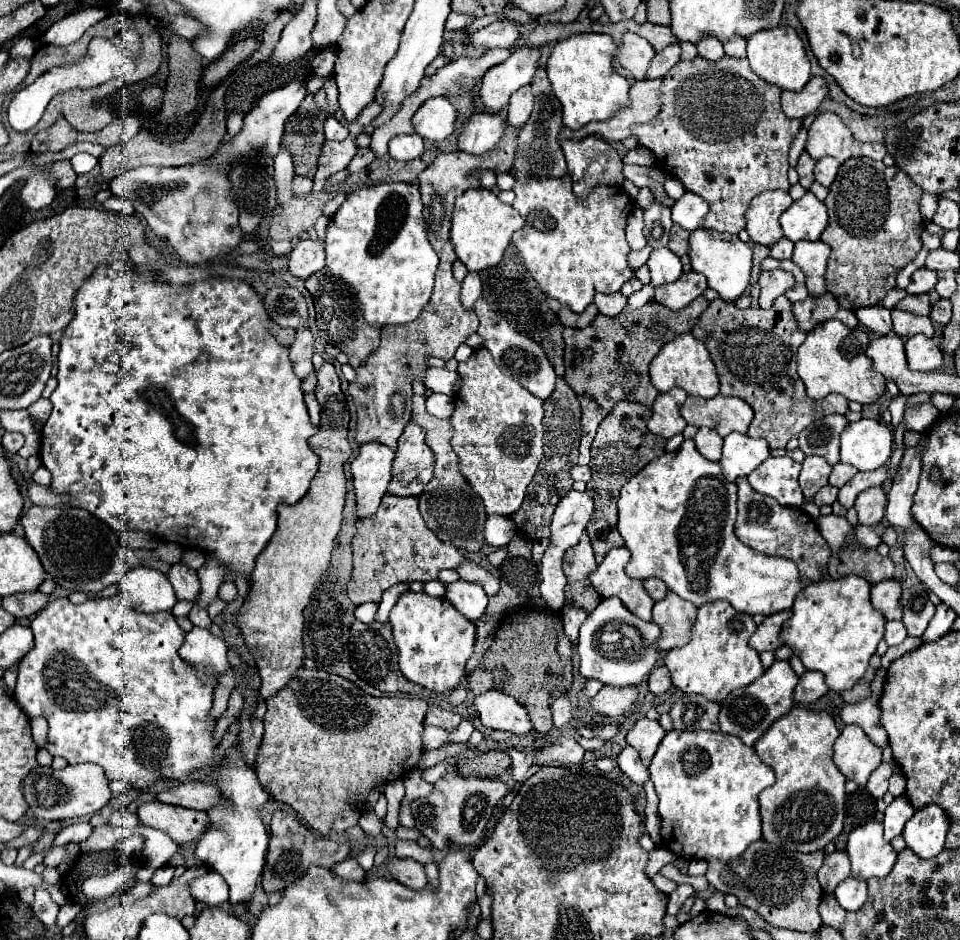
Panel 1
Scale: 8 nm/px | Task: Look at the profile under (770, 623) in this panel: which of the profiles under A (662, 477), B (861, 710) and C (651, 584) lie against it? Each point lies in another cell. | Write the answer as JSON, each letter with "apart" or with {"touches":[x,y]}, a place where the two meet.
{"A":{"touches":[778,611]},"B":"apart","C":"apart"}

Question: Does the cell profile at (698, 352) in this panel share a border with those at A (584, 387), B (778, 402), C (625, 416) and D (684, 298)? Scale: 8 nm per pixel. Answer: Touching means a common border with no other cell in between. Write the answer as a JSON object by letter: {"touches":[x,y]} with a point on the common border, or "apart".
{"A":{"touches":[654,357]},"B":{"touches":[710,357]},"C":"apart","D":"apart"}

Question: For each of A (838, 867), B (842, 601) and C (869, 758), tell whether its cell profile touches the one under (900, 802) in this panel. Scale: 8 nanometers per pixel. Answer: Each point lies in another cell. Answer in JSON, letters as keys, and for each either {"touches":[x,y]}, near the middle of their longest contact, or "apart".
{"A":"apart","B":"apart","C":"apart"}

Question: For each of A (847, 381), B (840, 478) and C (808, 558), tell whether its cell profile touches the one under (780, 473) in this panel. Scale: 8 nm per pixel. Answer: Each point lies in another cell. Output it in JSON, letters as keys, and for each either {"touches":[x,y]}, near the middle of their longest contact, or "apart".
{"A":"apart","B":"apart","C":{"touches":[770,495]}}

